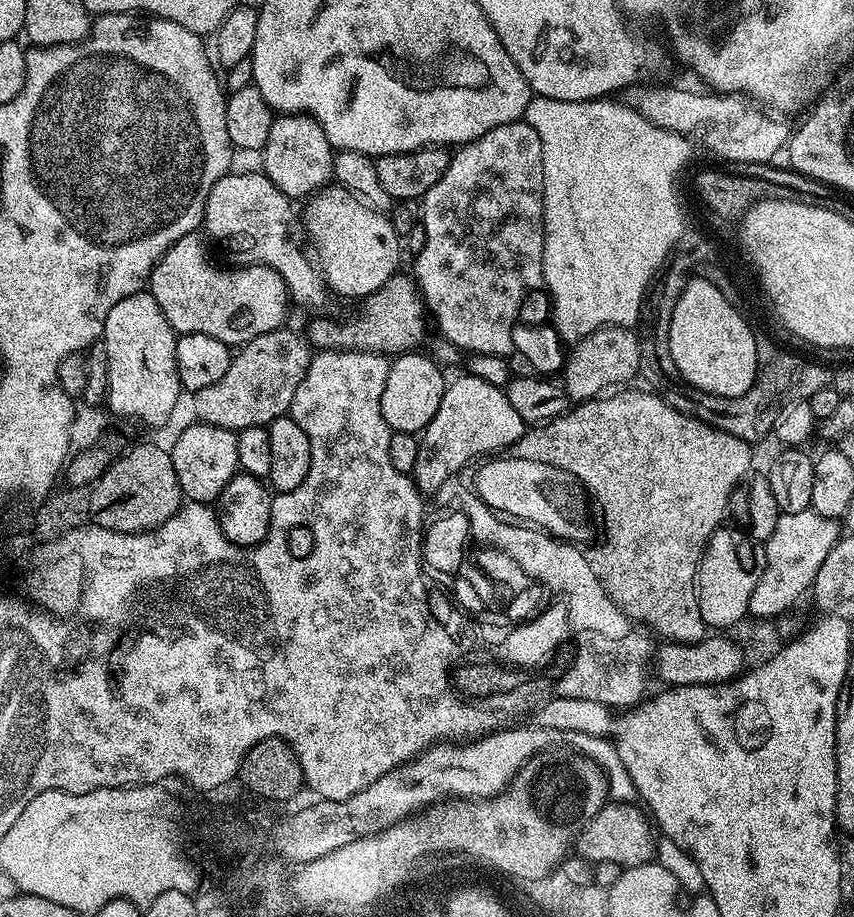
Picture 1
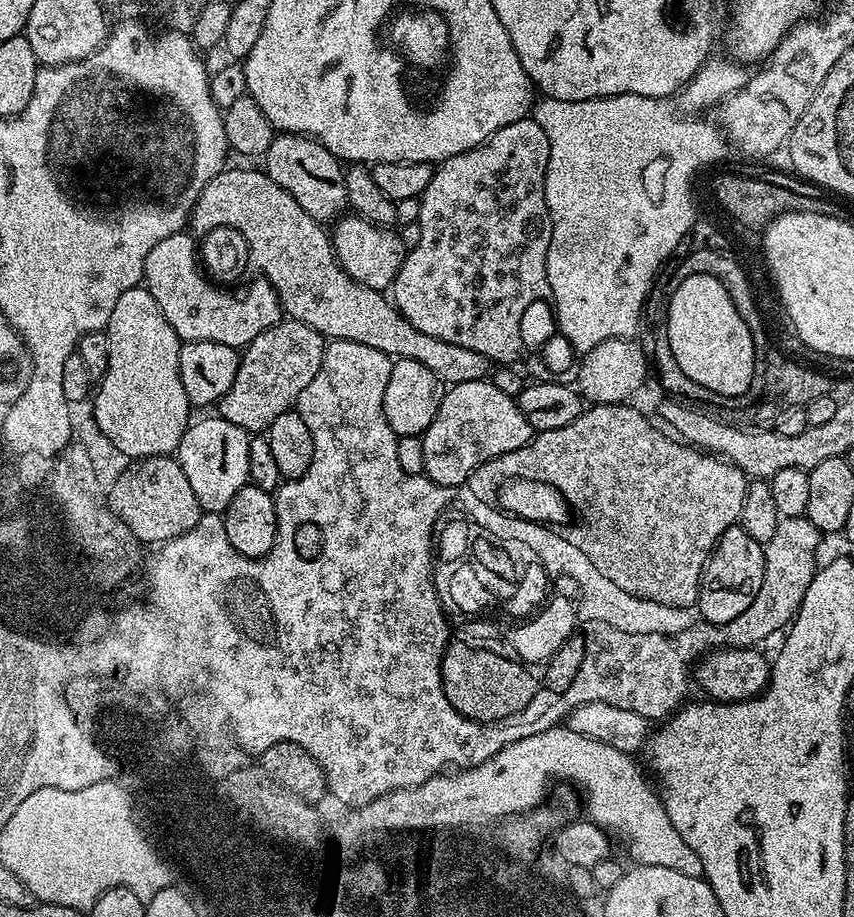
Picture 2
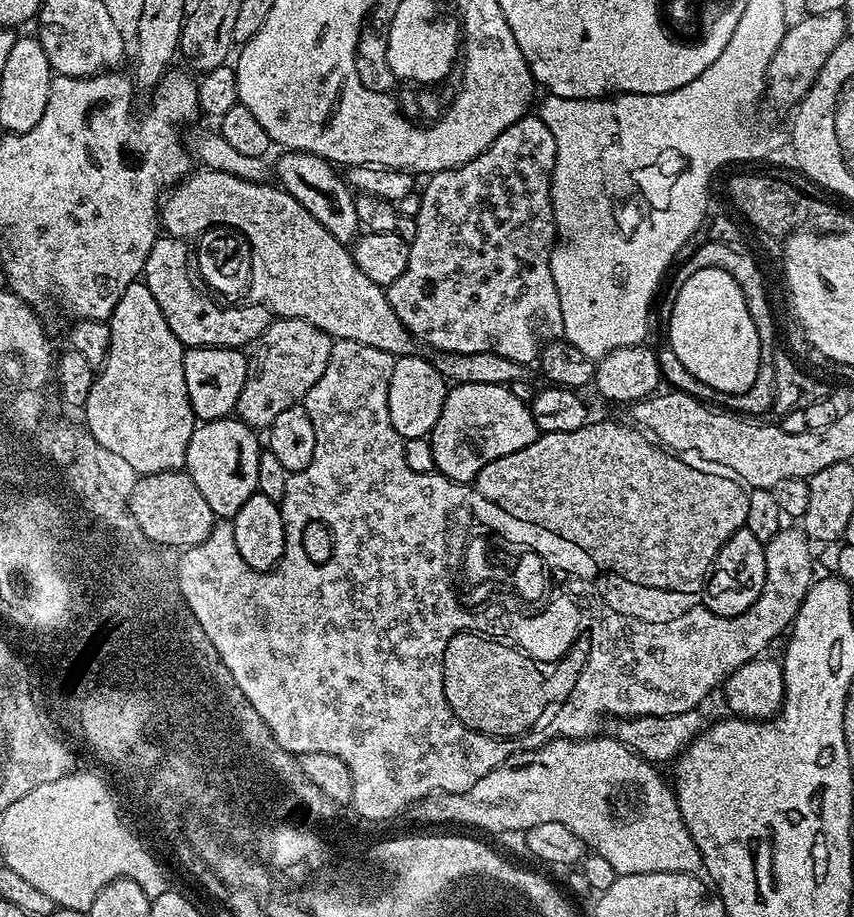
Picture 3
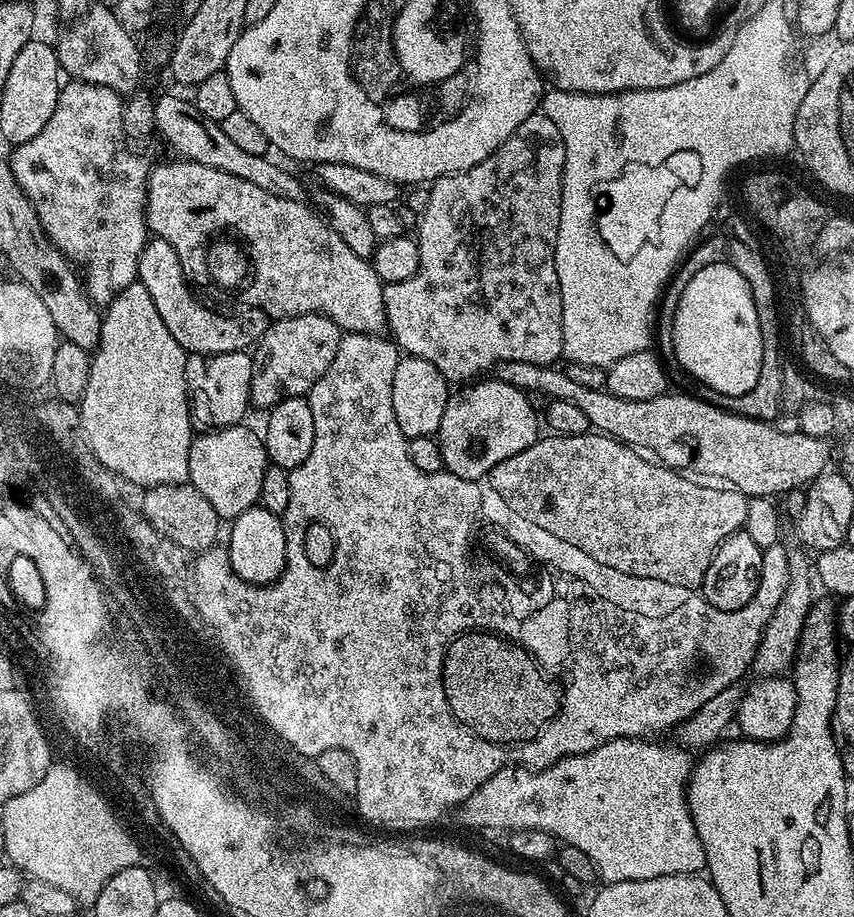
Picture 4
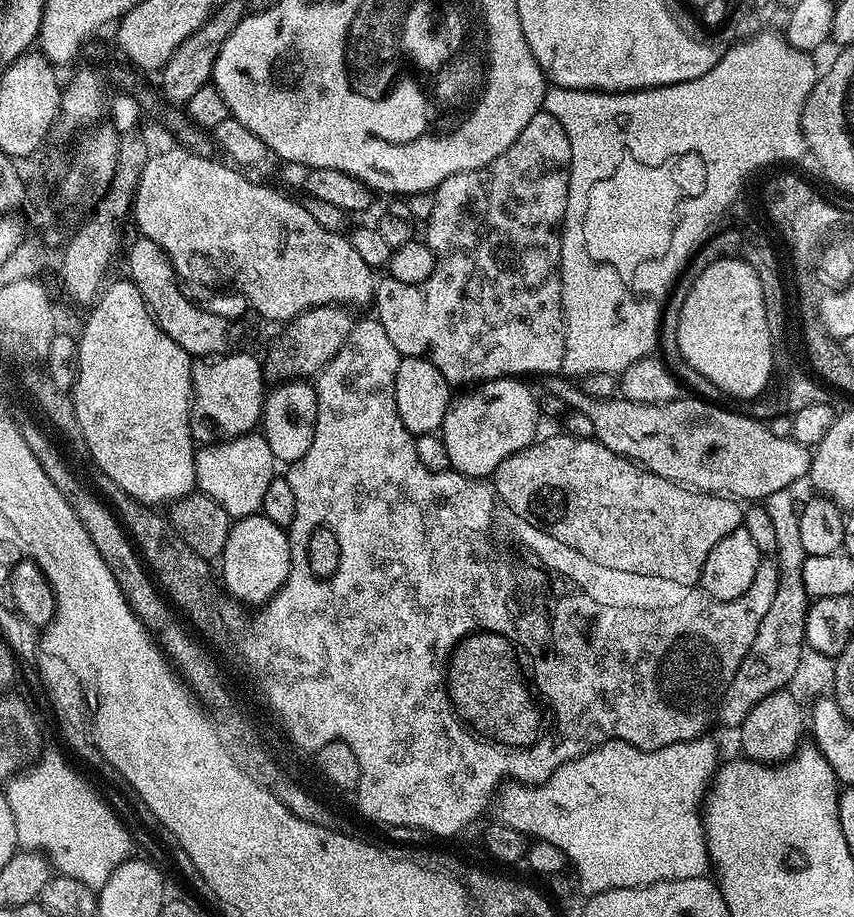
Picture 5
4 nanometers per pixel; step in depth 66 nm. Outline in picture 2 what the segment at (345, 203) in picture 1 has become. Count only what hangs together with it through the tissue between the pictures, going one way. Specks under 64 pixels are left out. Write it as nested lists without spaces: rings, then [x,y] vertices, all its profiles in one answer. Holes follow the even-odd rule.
[[[355,214],[341,215],[334,226],[336,229],[330,232],[332,249],[347,276],[367,288],[391,289],[406,255],[399,235],[391,227],[371,224]]]

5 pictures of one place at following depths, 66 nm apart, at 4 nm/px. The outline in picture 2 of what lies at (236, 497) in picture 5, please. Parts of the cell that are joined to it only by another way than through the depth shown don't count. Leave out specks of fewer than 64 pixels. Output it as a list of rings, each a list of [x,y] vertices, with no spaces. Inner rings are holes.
[[[212,414],[205,420],[193,419],[182,434],[180,445],[174,453],[182,466],[182,474],[190,481],[190,490],[198,498],[201,509],[208,514],[222,514],[230,506],[230,498],[238,494],[249,483],[250,436],[244,429],[226,422],[219,414]]]

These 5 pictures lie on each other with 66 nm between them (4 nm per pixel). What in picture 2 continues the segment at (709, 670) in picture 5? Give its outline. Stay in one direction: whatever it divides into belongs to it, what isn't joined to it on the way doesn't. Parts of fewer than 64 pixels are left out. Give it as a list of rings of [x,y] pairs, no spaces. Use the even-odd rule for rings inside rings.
[[[807,515],[803,516],[785,516],[778,522],[778,530],[774,530],[774,538],[770,538],[770,542],[764,545],[764,573],[762,574],[762,586],[758,586],[758,594],[754,594],[754,602],[750,602],[750,606],[746,606],[746,610],[742,614],[738,614],[738,618],[734,618],[725,624],[709,624],[707,622],[693,622],[686,630],[676,633],[675,636],[667,636],[666,634],[638,634],[637,632],[623,632],[620,635],[620,706],[622,710],[634,710],[634,714],[642,714],[650,722],[660,722],[672,715],[677,708],[685,703],[684,695],[688,692],[688,684],[684,681],[684,663],[687,660],[695,661],[697,658],[704,656],[705,653],[711,652],[713,649],[722,649],[725,646],[729,648],[751,648],[760,646],[767,636],[772,636],[775,632],[783,633],[785,629],[791,625],[796,619],[796,611],[802,606],[802,598],[806,594],[806,586],[810,586],[810,582],[814,578],[818,567],[818,559],[816,560],[816,551],[820,548],[820,540],[822,533],[815,528],[808,520]]]

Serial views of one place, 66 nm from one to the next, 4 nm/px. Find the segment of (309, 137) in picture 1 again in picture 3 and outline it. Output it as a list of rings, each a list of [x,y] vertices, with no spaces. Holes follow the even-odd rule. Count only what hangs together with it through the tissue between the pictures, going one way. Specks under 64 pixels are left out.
[[[286,150],[280,155],[282,156],[274,164],[279,185],[308,213],[314,215],[314,218],[321,222],[338,242],[351,245],[357,239],[361,227],[355,195],[347,181],[341,175],[338,176],[339,171],[329,161],[312,152]]]

